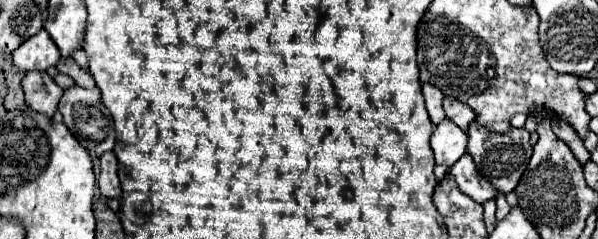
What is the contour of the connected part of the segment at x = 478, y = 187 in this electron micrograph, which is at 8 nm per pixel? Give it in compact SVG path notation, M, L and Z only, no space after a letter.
M465 153L455 165L449 167L449 175L457 181L459 189L467 197L471 197L475 203L485 203L485 201L497 197L495 187L479 175L479 171L475 169L475 163L471 161L469 153Z

